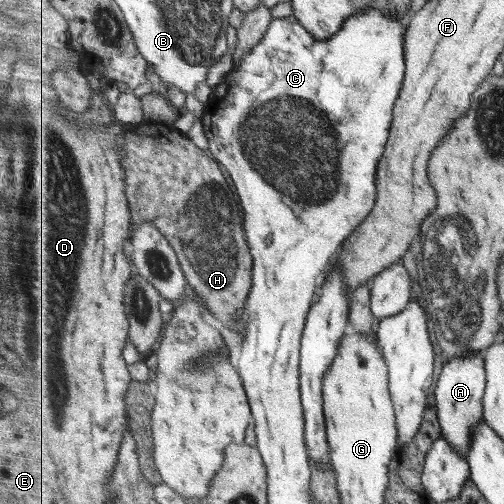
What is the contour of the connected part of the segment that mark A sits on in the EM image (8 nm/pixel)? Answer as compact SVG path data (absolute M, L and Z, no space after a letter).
M479 350L475 354L444 363L439 385L434 394L439 410L439 422L443 428L442 438L453 444L453 450L461 452L461 456L465 458L468 458L471 450L475 426L484 420L484 396L487 384L484 358L484 353Z

